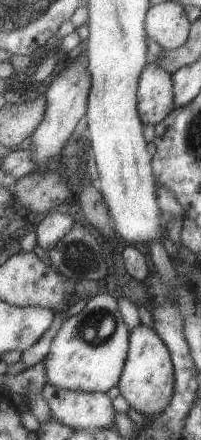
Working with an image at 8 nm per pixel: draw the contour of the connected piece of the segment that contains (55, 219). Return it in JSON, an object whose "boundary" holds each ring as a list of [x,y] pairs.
{"boundary":[[[49,211],[35,229],[36,245],[46,251],[55,246],[75,223],[68,211]]]}

